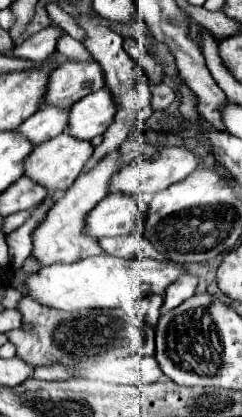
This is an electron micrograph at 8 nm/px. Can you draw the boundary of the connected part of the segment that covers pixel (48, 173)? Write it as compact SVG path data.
M62 133L58 137L52 137L50 141L34 147L34 153L30 153L30 157L26 159L26 173L24 175L34 179L36 183L42 183L50 191L56 191L56 189L66 191L72 185L72 181L82 173L82 169L86 167L92 153L94 153L94 147L90 145L90 141L82 141L72 135Z

